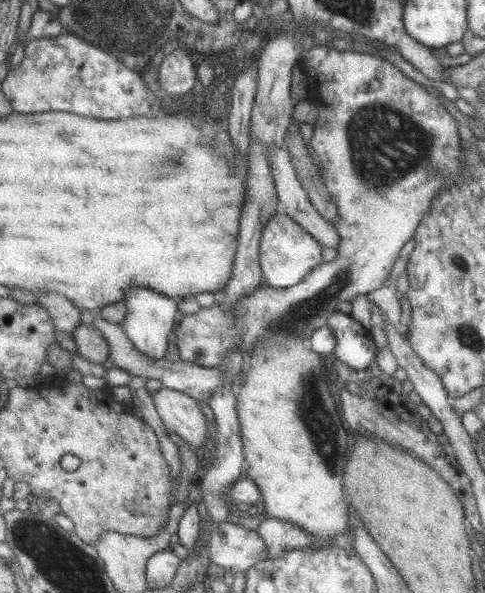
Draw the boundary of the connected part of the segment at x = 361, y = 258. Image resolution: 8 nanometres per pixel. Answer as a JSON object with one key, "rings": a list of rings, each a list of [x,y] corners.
{"rings":[[[341,44],[315,45],[304,54],[300,67],[308,80],[307,99],[319,109],[310,145],[321,163],[321,175],[329,194],[340,211],[340,220],[335,223],[342,239],[337,257],[317,266],[296,286],[282,288],[261,284],[253,294],[238,301],[238,322],[229,310],[222,309],[221,304],[202,307],[195,314],[184,315],[174,325],[181,360],[219,368],[236,347],[251,353],[258,341],[278,329],[289,329],[292,335],[309,339],[314,331],[328,325],[329,318],[339,311],[343,301],[351,303],[359,295],[368,295],[387,285],[387,278],[403,247],[413,239],[421,218],[430,210],[439,191],[447,183],[461,183],[467,175],[464,143],[457,133],[457,119],[430,89],[407,77],[393,63],[371,53],[353,52]]]}

